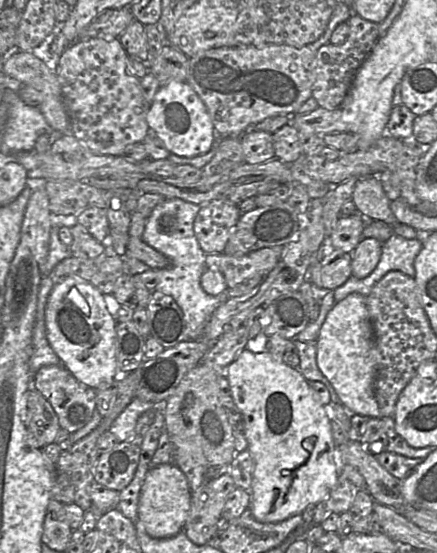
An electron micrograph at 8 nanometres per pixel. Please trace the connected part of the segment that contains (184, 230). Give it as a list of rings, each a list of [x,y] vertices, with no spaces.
[[[178,198],[165,199],[152,210],[142,235],[145,243],[169,259],[168,267],[154,269],[158,271],[156,290],[173,297],[181,308],[186,321],[186,338],[189,341],[202,339],[213,312],[223,304],[217,296],[207,294],[200,284],[202,273],[206,269],[207,256],[194,234],[194,220],[200,207],[201,205]]]

